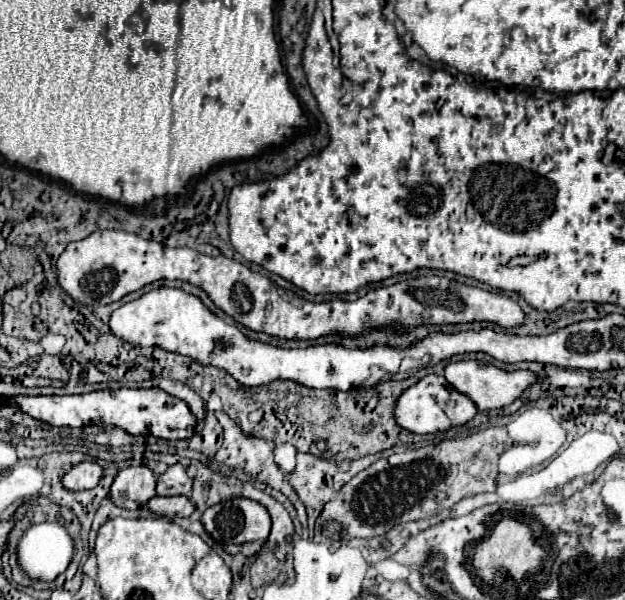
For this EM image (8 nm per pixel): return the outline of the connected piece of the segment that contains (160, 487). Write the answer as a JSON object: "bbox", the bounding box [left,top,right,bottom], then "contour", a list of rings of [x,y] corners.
{"bbox":[157,464,193,496],"contour":[[[173,464],[165,474],[157,478],[157,496],[189,496],[193,488],[193,480],[187,476],[187,468],[183,464]]]}

